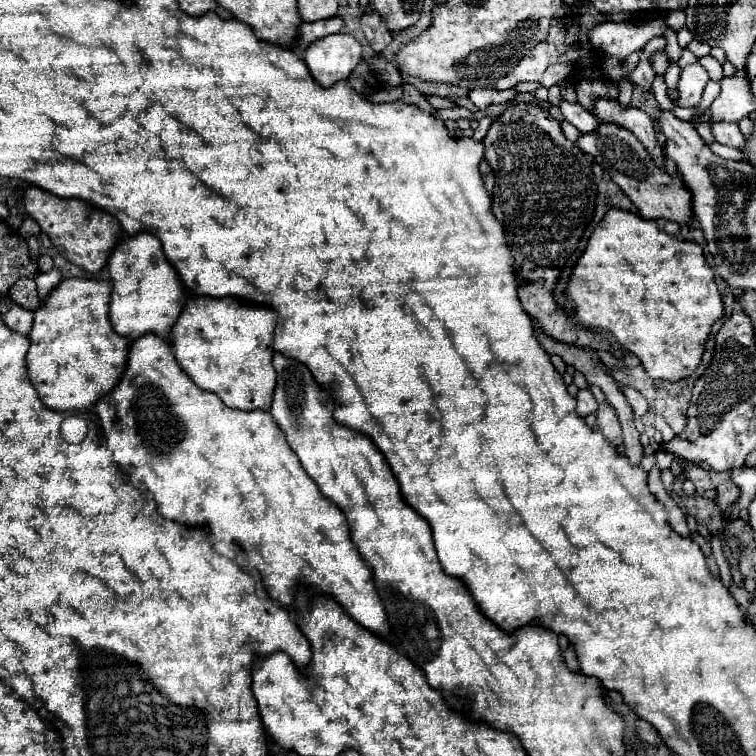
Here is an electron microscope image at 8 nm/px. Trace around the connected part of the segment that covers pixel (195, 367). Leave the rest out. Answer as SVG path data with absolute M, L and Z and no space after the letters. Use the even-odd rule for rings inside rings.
M191 296L173 326L173 354L193 382L203 390L215 392L225 406L237 410L269 410L277 384L271 364L275 322L277 314L267 306L251 306L235 298L215 300Z

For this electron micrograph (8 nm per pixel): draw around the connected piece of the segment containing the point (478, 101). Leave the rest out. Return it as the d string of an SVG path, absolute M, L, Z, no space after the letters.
M479 88L479 90L471 90L468 93L468 99L473 102L473 106L477 110L485 110L493 104L509 104L517 100L517 92L515 90L495 90L495 88Z

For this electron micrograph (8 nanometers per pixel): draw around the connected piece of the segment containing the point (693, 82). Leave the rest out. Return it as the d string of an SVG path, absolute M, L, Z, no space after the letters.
M697 62L681 68L681 78L677 84L679 98L675 102L679 106L685 106L685 108L697 108L707 80L709 80L709 76L707 76L705 68Z

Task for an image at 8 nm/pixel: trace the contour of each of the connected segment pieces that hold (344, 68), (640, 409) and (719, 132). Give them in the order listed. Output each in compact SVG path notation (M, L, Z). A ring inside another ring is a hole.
M333 34L333 36L325 36L325 40L317 40L317 44L309 46L305 50L305 64L309 68L309 72L315 76L315 80L321 86L333 86L339 80L347 80L351 76L351 72L355 70L355 66L361 62L363 54L361 54L361 44L349 36L349 34Z
M625 386L625 388L623 388L623 394L625 394L625 398L629 400L629 404L631 404L631 408L633 408L633 412L635 412L635 416L637 416L637 418L641 418L641 416L649 410L649 406L647 406L645 398L643 398L637 390L633 390L633 388Z
M717 122L713 124L713 136L719 144L741 148L745 144L745 136L741 134L737 124L727 124L727 122Z

